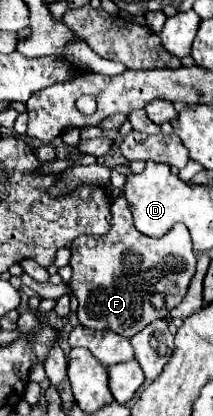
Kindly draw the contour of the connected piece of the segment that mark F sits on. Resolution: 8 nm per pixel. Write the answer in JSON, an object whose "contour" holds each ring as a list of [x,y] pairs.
{"contour":[[[124,197],[112,203],[112,221],[106,235],[80,235],[72,243],[72,279],[70,289],[78,299],[78,321],[88,329],[110,329],[124,337],[134,337],[156,319],[166,319],[168,313],[184,299],[190,279],[196,271],[196,255],[186,225],[176,223],[164,237],[144,237],[132,223],[132,213]]]}

